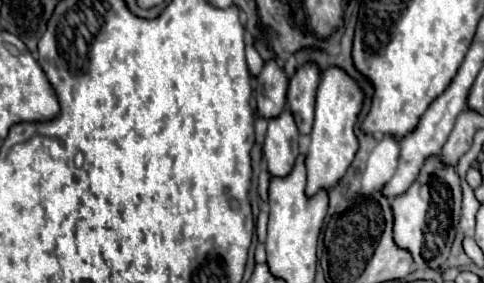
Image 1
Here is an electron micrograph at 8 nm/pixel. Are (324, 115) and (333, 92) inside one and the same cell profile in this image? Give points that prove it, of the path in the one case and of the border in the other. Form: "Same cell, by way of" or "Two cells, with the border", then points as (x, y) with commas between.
Same cell, by way of (330, 104)

